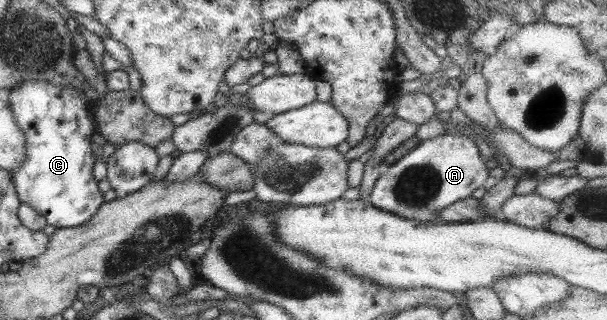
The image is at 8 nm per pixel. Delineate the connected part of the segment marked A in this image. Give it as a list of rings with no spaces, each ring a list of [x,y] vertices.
[[[450,131],[420,140],[407,154],[384,168],[376,178],[366,201],[376,209],[401,218],[437,222],[437,211],[455,201],[466,199],[488,177],[488,168],[472,139]]]

